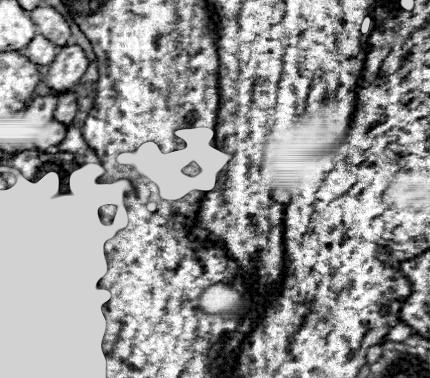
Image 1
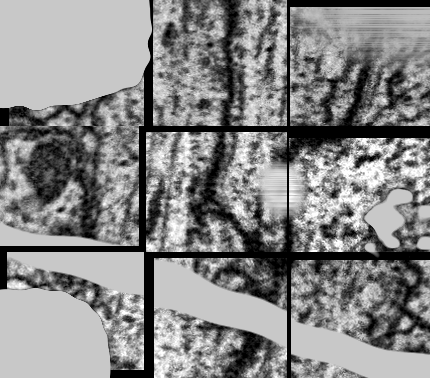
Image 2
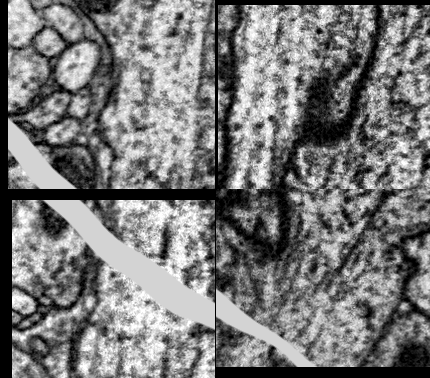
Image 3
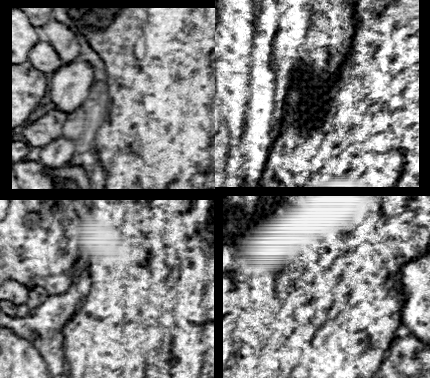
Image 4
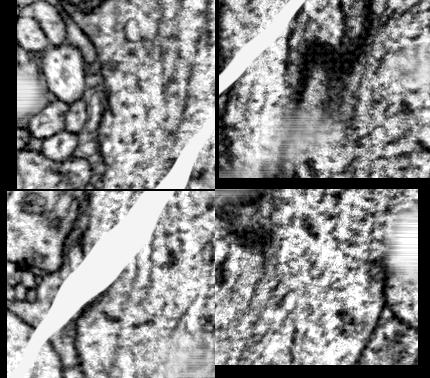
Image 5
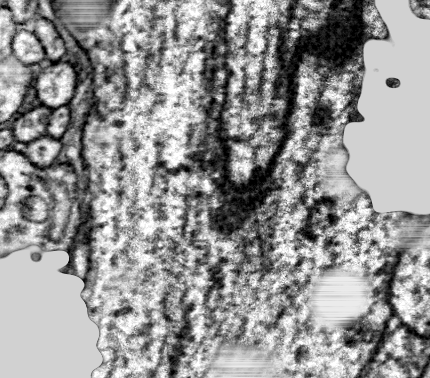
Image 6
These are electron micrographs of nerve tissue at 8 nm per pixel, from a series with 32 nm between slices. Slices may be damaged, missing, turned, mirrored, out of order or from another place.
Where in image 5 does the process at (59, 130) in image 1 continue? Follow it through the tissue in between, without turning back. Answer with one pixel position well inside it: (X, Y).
(61, 147)

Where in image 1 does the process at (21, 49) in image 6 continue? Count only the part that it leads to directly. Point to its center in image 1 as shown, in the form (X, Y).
(41, 52)

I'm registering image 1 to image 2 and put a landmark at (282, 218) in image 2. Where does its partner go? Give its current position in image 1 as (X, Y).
(276, 236)

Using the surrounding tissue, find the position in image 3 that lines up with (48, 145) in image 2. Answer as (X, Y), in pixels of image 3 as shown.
(65, 156)

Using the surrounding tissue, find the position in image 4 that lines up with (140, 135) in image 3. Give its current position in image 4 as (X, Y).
(134, 155)

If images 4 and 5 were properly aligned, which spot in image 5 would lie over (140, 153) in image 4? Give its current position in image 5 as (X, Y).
(142, 141)

